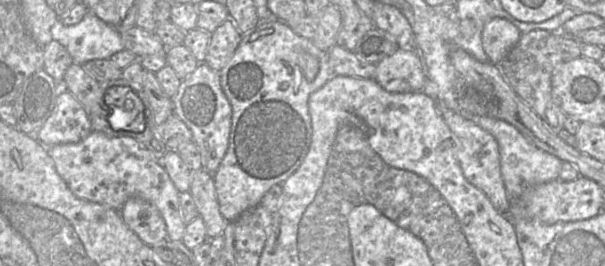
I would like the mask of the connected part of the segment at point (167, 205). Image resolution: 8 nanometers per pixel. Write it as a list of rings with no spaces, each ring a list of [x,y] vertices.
[[[91,132],[77,143],[57,144],[49,149],[56,171],[75,196],[86,201],[107,206],[119,212],[124,203],[138,197],[153,205],[161,214],[168,234],[168,239],[182,240],[186,229],[179,209],[180,192],[175,187],[166,170],[158,164],[154,153],[143,147],[131,137],[111,137],[102,132]]]

